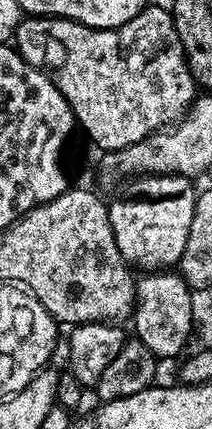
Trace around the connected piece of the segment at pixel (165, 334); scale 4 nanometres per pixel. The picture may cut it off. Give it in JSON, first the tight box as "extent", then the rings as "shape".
{"extent":[135,271,193,359],"shape":[[[148,271],[141,277],[144,278],[136,281],[135,340],[142,342],[158,359],[179,358],[189,348],[187,345],[188,336],[192,333],[193,290],[188,288],[184,278],[176,271]]]}

